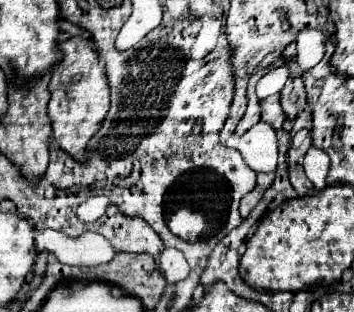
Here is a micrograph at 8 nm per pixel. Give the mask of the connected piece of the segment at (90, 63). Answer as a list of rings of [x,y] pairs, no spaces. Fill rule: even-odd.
[[[74,37],[60,43],[58,49],[62,51],[64,59],[54,67],[50,81],[52,99],[48,103],[48,115],[52,119],[52,133],[54,141],[64,153],[74,157],[78,163],[86,163],[86,145],[100,129],[110,107],[108,81],[102,73],[98,53],[92,49],[90,39]]]

